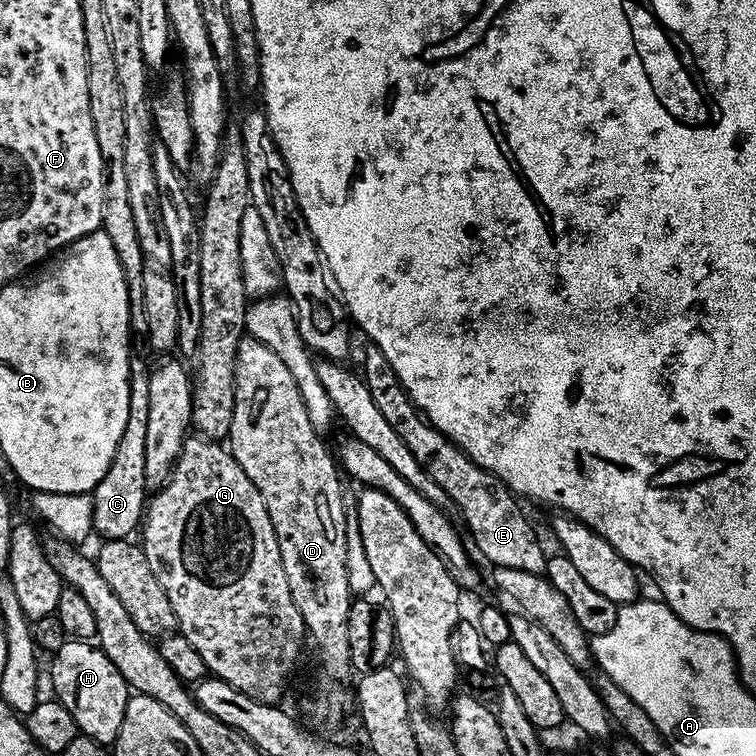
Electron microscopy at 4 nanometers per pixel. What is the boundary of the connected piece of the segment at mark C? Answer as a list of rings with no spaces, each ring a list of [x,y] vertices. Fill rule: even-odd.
[[[136,354],[129,355],[130,362],[130,418],[122,430],[122,442],[114,450],[114,458],[102,474],[102,482],[92,489],[92,526],[95,535],[104,540],[127,540],[132,531],[141,527],[146,511],[146,421],[150,414],[150,364]]]

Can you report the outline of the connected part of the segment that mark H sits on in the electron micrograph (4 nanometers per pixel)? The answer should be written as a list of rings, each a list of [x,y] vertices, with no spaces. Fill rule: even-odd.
[[[71,638],[65,639],[64,645],[51,653],[50,660],[56,699],[74,714],[77,729],[99,744],[115,744],[118,730],[122,730],[122,714],[126,714],[130,689],[114,662],[110,662],[95,643]]]

